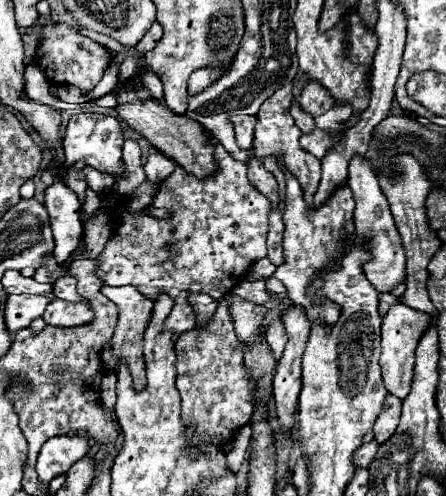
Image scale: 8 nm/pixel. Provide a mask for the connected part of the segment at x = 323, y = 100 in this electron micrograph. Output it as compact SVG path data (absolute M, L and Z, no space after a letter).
M307 82L299 96L299 108L311 116L321 116L333 106L333 98L319 82Z

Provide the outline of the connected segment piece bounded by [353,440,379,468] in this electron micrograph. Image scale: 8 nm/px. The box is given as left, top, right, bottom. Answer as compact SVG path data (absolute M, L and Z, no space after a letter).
M375 440L369 442L369 444L361 444L359 450L357 450L355 456L353 456L353 462L355 462L357 466L365 466L365 468L369 468L369 464L371 464L375 452L377 452L377 446L379 446L379 444L377 444Z

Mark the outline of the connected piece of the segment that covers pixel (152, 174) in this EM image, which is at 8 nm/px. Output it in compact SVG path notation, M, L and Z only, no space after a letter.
M151 148L149 150L149 160L147 160L147 164L143 168L145 168L147 180L159 184L159 182L163 182L173 172L175 166L177 164L173 160L169 160L167 156L163 156L161 152L157 152L155 148Z

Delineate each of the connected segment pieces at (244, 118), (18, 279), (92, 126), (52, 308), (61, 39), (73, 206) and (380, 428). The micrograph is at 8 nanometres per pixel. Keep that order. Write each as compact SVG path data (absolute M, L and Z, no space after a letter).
M233 114L229 118L235 128L235 140L241 148L249 150L253 144L253 128L255 128L255 116L251 114Z
M7 270L1 278L3 288L7 294L17 294L17 292L35 292L35 294L51 294L49 284L41 284L33 278L25 278L19 270Z
M79 112L75 114L65 130L63 148L65 148L65 168L71 168L77 160L85 160L89 166L93 166L99 172L111 174L113 178L123 176L123 158L121 158L121 146L123 146L123 132L119 122L109 114L97 114L97 112Z
M55 298L45 312L45 322L55 328L73 328L83 326L93 320L93 310L87 302L79 304L67 304L65 300Z
M47 22L41 30L39 44L37 44L37 64L53 84L71 84L81 88L83 94L87 94L101 80L103 72L109 66L109 60L111 60L111 52L105 46L79 34L79 30L73 26Z
M57 180L45 190L45 206L49 210L51 228L55 236L53 256L55 260L59 260L59 264L65 264L79 248L83 238L79 198L61 180Z
M387 396L385 402L383 402L383 410L381 414L377 416L375 420L375 426L373 426L373 432L375 432L375 440L379 444L383 444L385 440L389 440L397 426L399 426L399 418L401 418L401 402L395 398L395 396Z

